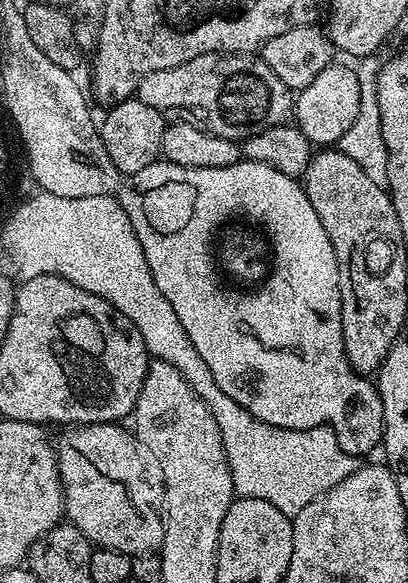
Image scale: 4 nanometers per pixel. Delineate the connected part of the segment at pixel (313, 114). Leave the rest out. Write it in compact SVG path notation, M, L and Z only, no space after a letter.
M340 61L330 63L323 73L319 73L319 77L315 77L315 81L311 81L311 85L296 92L293 105L295 126L314 145L340 144L343 133L351 129L351 124L359 114L360 92L359 77L352 66L344 67Z

